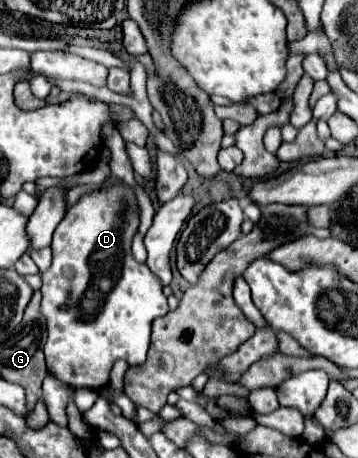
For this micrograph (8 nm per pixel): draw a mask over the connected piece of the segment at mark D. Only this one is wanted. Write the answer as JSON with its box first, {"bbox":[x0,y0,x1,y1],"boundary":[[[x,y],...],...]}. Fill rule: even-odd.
{"bbox":[42,181,168,441],"boundary":[[[118,181],[110,187],[82,195],[66,213],[64,221],[58,225],[52,237],[52,267],[42,273],[42,313],[48,323],[48,341],[44,347],[48,373],[60,377],[70,389],[70,401],[66,407],[68,427],[78,439],[94,441],[96,433],[82,425],[82,415],[74,403],[74,391],[78,389],[104,389],[110,381],[110,369],[118,359],[124,359],[128,367],[142,365],[146,361],[146,351],[150,347],[152,321],[168,313],[166,295],[162,293],[162,283],[144,263],[136,263],[132,257],[132,239],[140,225],[140,207],[136,201],[136,191],[132,185]]]}

